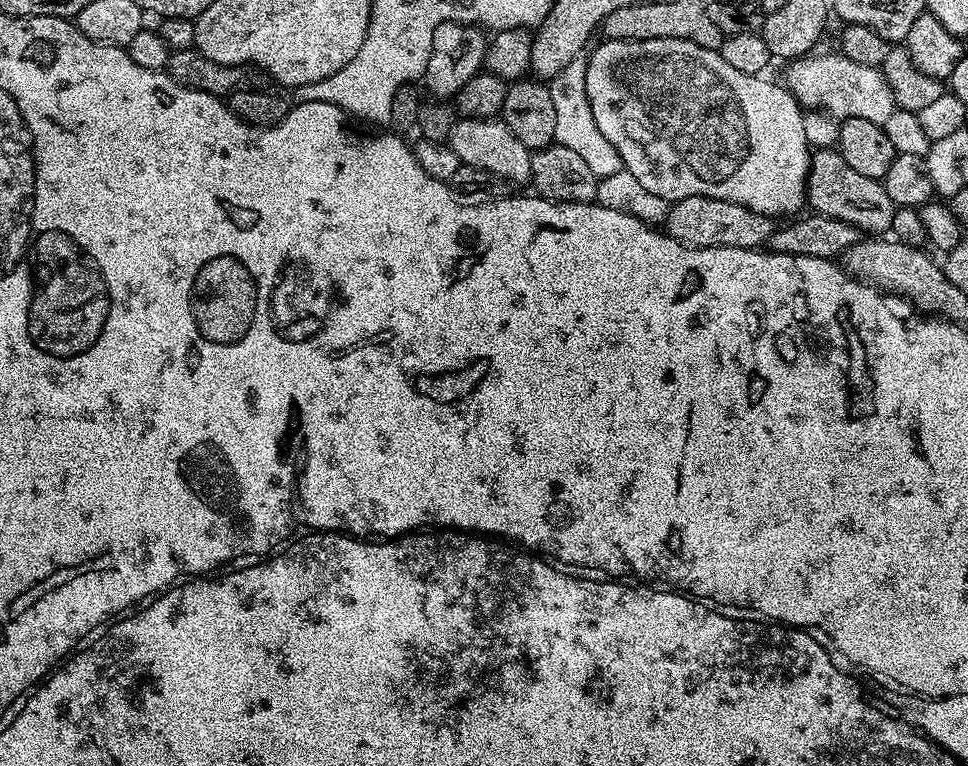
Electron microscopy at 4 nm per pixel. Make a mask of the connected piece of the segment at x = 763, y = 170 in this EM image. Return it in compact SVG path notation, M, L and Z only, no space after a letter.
M646 38L645 40L610 40L605 39L596 49L591 49L592 57L584 64L584 81L586 82L586 98L592 107L594 122L598 122L598 130L606 134L606 142L614 146L620 155L622 168L634 174L646 190L656 194L667 202L675 202L691 196L705 196L706 198L722 198L726 202L738 202L750 210L763 216L779 218L791 217L799 213L806 204L808 191L808 168L812 164L810 147L806 132L803 130L805 113L802 105L792 97L783 83L775 84L772 80L764 80L763 75L751 76L742 74L742 70L734 70L729 66L726 58L720 56L714 48L703 48L694 42L686 42L682 38Z

